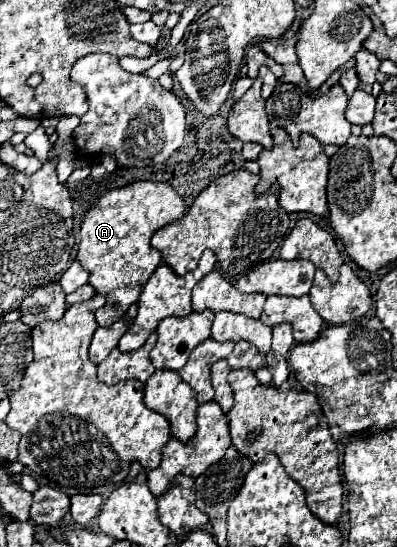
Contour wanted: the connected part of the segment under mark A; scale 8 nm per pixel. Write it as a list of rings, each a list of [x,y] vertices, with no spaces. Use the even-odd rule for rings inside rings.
[[[135,182],[135,184],[129,184],[125,188],[115,188],[115,190],[107,192],[85,214],[83,224],[81,224],[81,244],[79,244],[77,260],[91,274],[89,284],[99,294],[107,296],[107,304],[97,310],[97,324],[99,326],[111,326],[129,310],[131,304],[135,304],[139,300],[139,294],[141,294],[145,282],[149,280],[149,276],[155,272],[155,268],[161,262],[161,254],[149,244],[151,236],[159,228],[163,228],[175,220],[181,220],[185,210],[187,210],[187,206],[185,206],[183,198],[173,190],[171,184],[167,184],[167,182]]]

